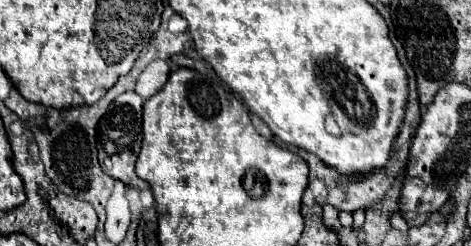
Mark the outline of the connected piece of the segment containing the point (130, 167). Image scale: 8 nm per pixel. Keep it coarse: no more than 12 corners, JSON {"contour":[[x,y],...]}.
{"contour":[[137,92],[115,98],[99,122],[105,174],[149,188],[135,174],[143,140]]}

